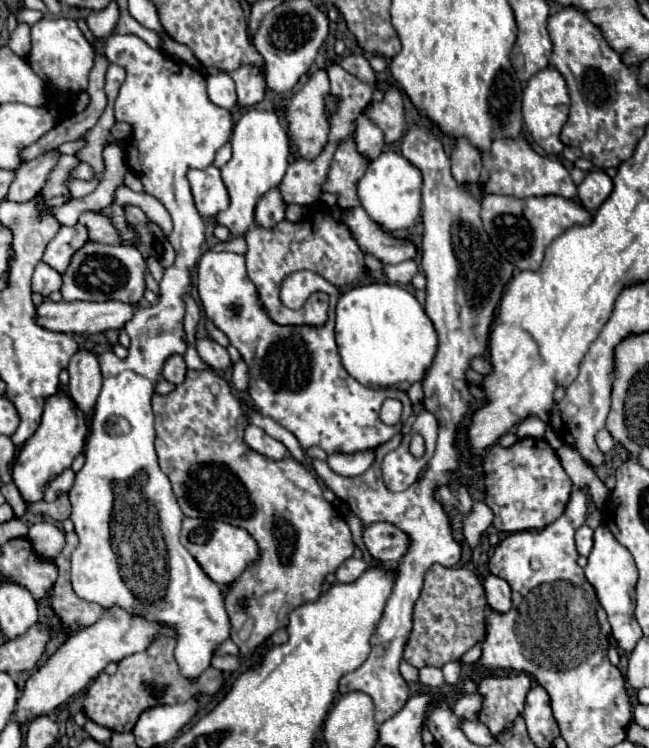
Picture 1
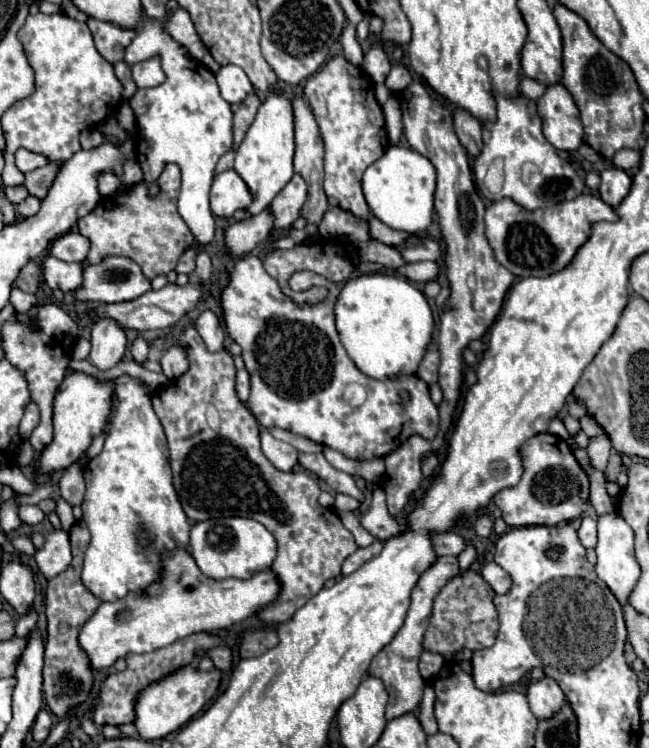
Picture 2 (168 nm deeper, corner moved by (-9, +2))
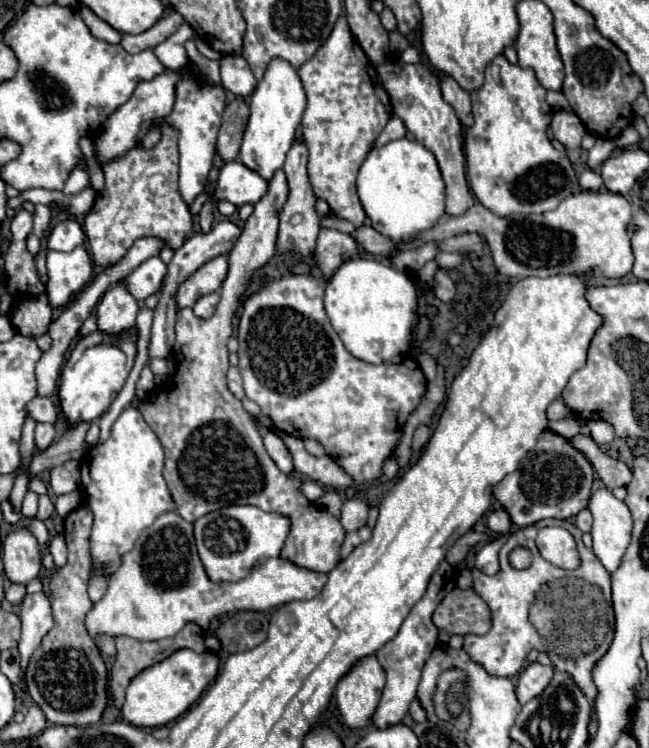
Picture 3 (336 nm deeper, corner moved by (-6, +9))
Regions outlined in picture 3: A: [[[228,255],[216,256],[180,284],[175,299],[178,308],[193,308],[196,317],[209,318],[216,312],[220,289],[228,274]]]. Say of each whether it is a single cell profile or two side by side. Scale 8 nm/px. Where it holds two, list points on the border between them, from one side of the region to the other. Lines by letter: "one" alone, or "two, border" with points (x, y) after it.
A: two, border (219, 292), (211, 291), (205, 293), (193, 307)

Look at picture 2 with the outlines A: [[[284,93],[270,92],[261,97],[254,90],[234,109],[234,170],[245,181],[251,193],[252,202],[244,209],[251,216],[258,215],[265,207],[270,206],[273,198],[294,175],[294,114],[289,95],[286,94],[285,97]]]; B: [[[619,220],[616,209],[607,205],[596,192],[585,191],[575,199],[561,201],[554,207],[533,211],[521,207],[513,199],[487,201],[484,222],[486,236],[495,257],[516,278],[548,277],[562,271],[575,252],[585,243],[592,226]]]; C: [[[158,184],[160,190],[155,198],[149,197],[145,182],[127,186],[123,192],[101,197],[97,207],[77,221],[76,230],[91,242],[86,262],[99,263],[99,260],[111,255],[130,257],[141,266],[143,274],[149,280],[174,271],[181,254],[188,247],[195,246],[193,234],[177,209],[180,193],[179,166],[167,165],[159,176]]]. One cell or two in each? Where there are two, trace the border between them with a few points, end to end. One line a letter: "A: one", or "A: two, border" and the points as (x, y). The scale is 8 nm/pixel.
A: two, border (263, 97), (261, 104), (256, 110), (254, 119), (237, 149)
B: one
C: one

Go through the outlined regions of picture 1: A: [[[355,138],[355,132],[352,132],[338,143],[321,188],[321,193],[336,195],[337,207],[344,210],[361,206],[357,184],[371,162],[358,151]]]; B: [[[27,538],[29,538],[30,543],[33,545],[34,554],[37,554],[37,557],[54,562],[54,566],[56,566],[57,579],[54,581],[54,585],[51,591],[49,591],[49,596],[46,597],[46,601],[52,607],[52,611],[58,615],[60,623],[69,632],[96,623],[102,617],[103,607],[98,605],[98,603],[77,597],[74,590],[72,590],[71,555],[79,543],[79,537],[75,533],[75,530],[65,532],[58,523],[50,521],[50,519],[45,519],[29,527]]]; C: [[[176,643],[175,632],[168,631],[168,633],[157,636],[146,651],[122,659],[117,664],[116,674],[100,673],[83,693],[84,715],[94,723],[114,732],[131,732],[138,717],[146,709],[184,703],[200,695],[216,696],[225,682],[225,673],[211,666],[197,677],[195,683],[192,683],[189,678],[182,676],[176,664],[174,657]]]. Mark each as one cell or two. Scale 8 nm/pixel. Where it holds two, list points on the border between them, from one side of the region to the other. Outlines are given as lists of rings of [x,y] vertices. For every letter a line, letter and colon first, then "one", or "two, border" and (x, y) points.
A: one
B: two, border (65, 532), (64, 545), (54, 561)
C: one

